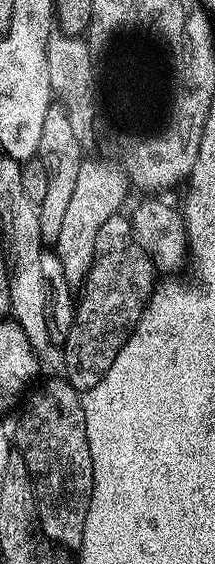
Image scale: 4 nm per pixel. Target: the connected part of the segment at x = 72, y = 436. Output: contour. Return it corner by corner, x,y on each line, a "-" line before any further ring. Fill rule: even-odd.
66,378
63,379
51,379
48,383
41,384
35,392
34,390
30,392
31,400
28,401
27,408
19,419
17,447
35,478
35,489
39,497
40,523
43,525
44,533
55,545
65,543
71,547
74,543
76,546
83,542
83,526
85,517
89,513
93,489
93,461
85,433
83,400
76,384

